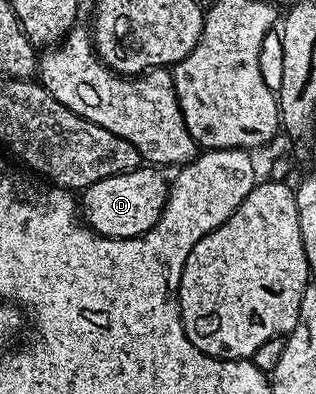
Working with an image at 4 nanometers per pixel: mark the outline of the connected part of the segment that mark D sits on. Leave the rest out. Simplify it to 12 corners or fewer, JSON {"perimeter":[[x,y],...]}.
{"perimeter":[[143,165],[85,188],[80,207],[106,239],[151,231],[170,183]]}

